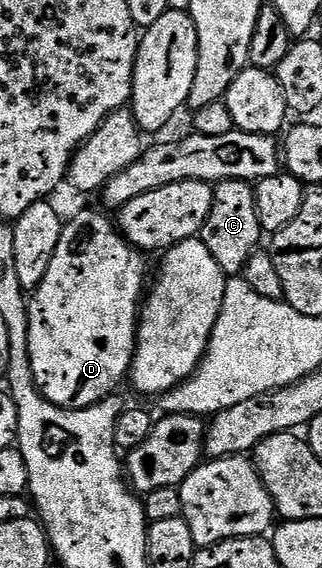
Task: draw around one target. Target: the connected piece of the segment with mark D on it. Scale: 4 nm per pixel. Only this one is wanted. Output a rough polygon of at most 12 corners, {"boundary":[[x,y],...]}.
{"boundary":[[111,215],[63,225],[30,370],[83,410],[127,381],[148,286]]}

